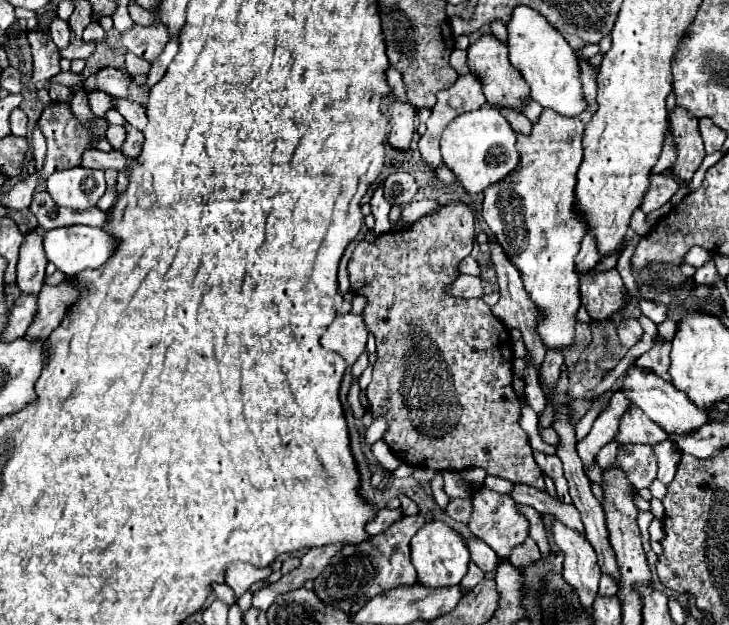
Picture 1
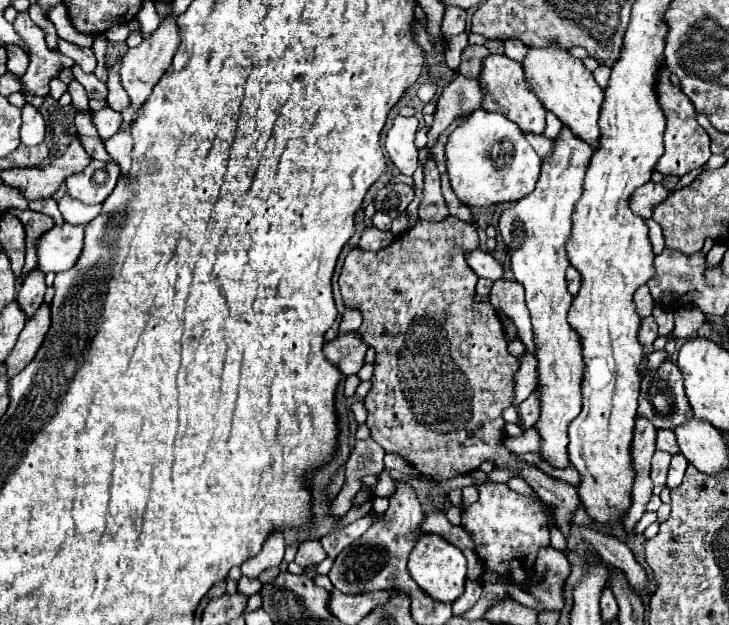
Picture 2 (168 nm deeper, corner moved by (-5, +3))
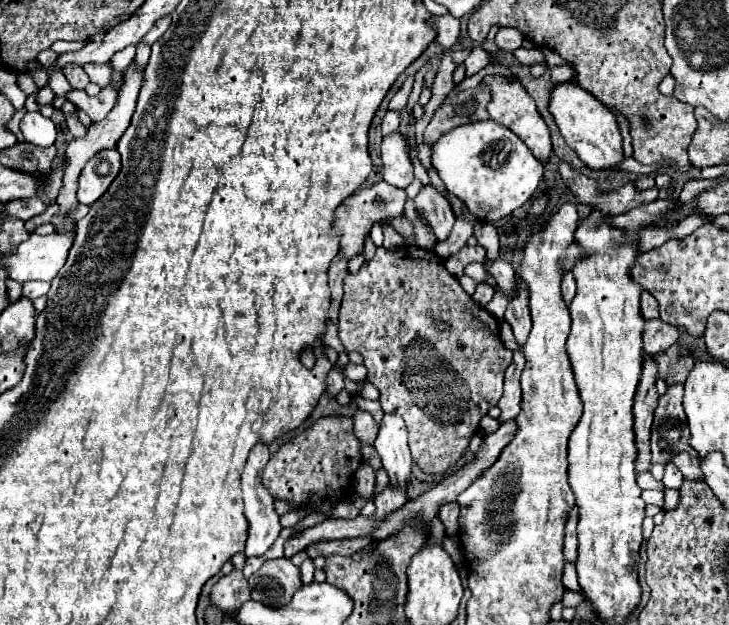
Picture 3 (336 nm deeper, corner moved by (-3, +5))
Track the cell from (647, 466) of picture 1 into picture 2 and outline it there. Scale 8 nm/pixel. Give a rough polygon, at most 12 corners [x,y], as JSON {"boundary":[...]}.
{"boundary":[[659,450],[651,460],[651,480],[665,486],[669,454]]}

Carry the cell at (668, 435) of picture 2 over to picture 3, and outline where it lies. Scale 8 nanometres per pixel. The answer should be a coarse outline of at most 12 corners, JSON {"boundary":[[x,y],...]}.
{"boundary":[[677,452],[671,462],[689,480],[703,480],[699,460]]}

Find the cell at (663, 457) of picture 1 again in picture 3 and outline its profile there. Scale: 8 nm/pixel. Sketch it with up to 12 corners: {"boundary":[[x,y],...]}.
{"boundary":[[669,462],[665,466],[665,488],[679,488],[683,482],[679,468]]}

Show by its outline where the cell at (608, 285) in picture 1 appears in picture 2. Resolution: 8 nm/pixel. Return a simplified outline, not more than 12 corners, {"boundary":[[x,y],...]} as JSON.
{"boundary":[[647,286],[635,292],[635,308],[641,318],[651,316],[653,298]]}

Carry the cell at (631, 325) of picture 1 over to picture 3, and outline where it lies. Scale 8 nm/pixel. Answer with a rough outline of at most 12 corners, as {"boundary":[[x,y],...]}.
{"boundary":[[645,320],[647,354],[665,352],[679,338],[679,328],[663,320]]}

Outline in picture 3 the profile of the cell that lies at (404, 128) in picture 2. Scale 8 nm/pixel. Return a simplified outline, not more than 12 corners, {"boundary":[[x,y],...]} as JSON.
{"boundary":[[399,130],[383,138],[385,182],[407,188],[413,166]]}

